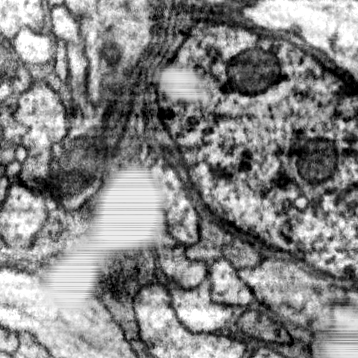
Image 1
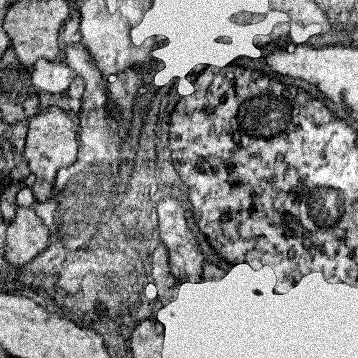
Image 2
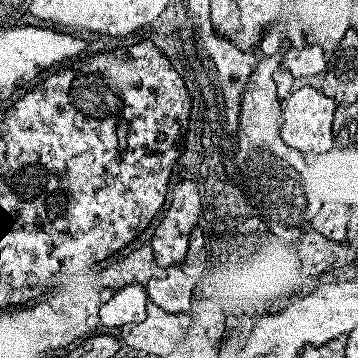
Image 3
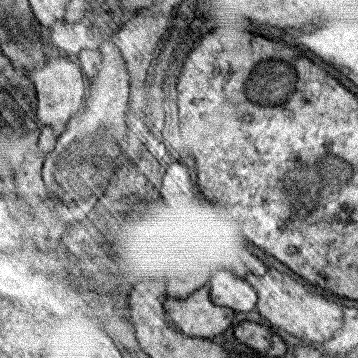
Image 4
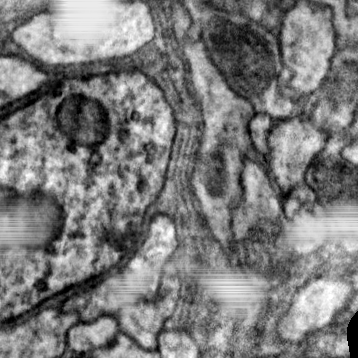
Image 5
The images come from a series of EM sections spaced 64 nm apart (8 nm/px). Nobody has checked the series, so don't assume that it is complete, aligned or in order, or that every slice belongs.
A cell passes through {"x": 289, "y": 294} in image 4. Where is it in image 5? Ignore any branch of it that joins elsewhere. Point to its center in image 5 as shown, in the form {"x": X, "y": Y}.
{"x": 32, "y": 344}

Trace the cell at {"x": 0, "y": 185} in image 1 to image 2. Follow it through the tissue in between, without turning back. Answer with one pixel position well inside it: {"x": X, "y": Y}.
{"x": 7, "y": 203}

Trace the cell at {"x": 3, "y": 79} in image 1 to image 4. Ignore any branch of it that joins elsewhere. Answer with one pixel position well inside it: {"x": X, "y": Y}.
{"x": 18, "y": 35}

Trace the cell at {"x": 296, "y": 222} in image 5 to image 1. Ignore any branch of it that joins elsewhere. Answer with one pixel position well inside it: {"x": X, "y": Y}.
{"x": 22, "y": 214}

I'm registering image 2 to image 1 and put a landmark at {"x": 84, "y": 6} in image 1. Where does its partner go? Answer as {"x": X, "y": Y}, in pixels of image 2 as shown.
{"x": 101, "y": 39}

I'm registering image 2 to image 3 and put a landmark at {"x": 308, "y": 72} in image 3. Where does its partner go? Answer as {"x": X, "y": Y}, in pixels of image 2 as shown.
{"x": 51, "y": 88}

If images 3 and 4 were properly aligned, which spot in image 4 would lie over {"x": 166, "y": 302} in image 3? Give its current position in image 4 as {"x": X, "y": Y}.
{"x": 190, "y": 284}

